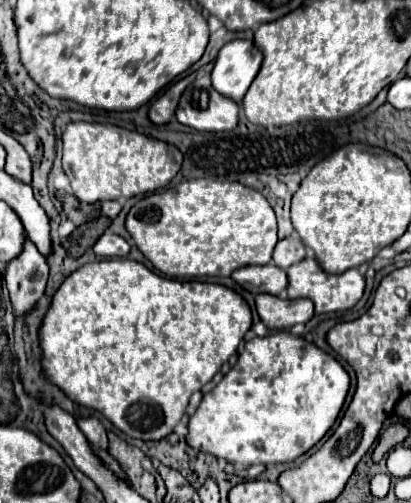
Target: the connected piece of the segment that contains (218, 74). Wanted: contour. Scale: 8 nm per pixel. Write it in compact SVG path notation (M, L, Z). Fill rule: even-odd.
M232 40L216 56L212 68L212 86L226 98L242 102L252 80L260 70L262 54L250 40Z

